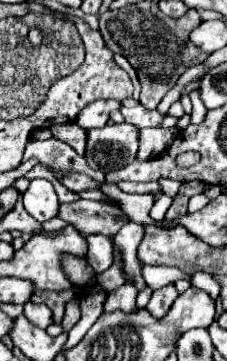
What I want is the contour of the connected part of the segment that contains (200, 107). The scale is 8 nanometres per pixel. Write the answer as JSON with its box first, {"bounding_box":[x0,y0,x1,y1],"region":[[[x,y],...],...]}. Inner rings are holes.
{"bounding_box":[191,89,205,123],"region":[[[193,89],[191,91],[191,101],[193,101],[193,111],[191,111],[191,123],[201,123],[205,119],[205,105],[201,101],[201,95],[199,95],[199,89]]]}

